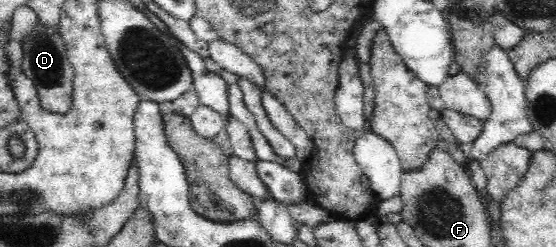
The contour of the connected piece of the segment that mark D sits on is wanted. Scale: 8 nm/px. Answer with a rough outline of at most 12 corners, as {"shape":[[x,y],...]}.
{"shape":[[37,19],[21,68],[50,116],[72,108],[73,66],[59,31]]}

